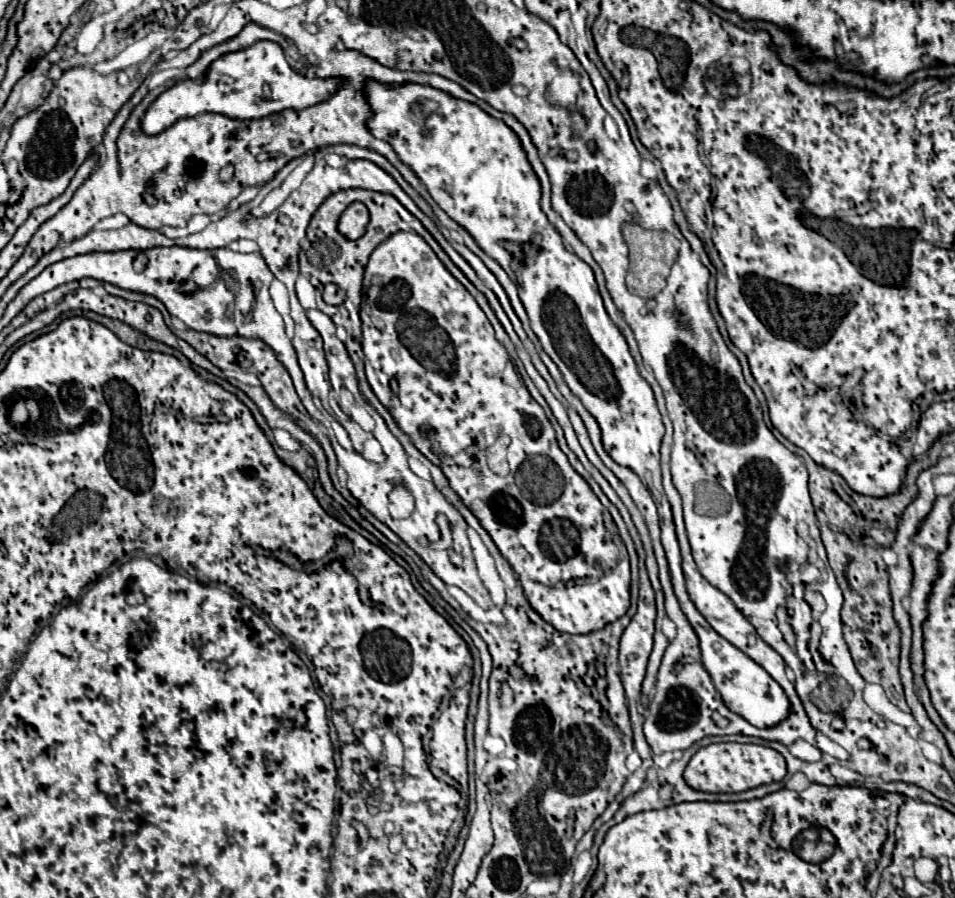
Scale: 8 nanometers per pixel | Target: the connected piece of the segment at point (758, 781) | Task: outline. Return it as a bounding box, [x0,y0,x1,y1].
[685,742,787,792]

